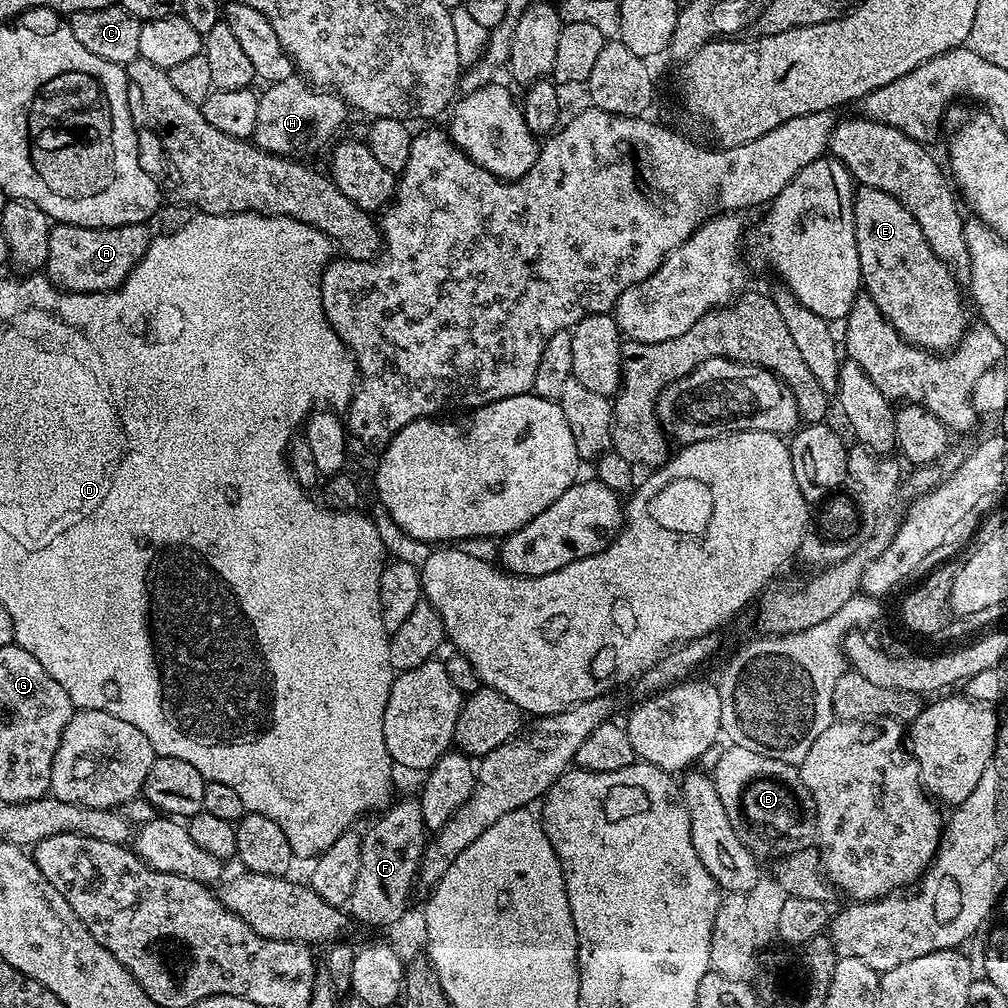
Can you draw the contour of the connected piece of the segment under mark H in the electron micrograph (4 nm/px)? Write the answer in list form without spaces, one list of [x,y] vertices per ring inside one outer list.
[[[293,74],[277,84],[268,84],[265,89],[265,92],[259,93],[258,122],[254,126],[251,139],[263,152],[269,152],[275,156],[304,158],[307,152],[316,151],[343,126],[344,115],[350,112],[349,105],[344,103],[343,98],[337,92],[313,86],[299,74]]]

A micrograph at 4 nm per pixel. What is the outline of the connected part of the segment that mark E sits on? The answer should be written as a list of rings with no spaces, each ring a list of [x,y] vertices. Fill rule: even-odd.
[[[859,185],[855,189],[856,197],[850,200],[850,211],[854,222],[854,238],[858,246],[858,262],[860,263],[860,278],[863,291],[874,302],[874,306],[898,330],[898,334],[906,342],[924,348],[927,352],[945,353],[952,351],[957,342],[964,337],[964,300],[960,297],[960,288],[953,269],[934,254],[930,242],[922,234],[922,226],[886,190],[874,190],[874,186]]]

